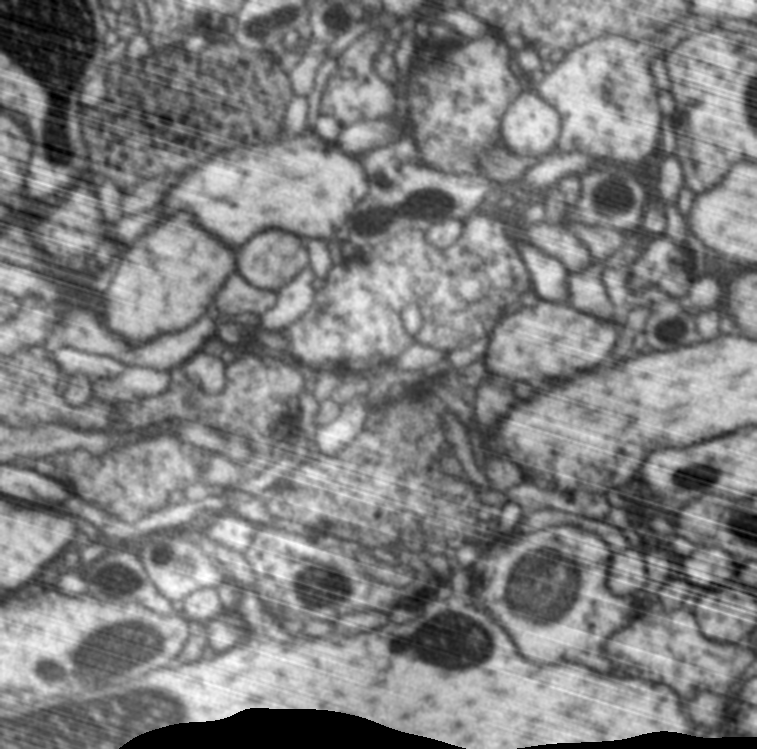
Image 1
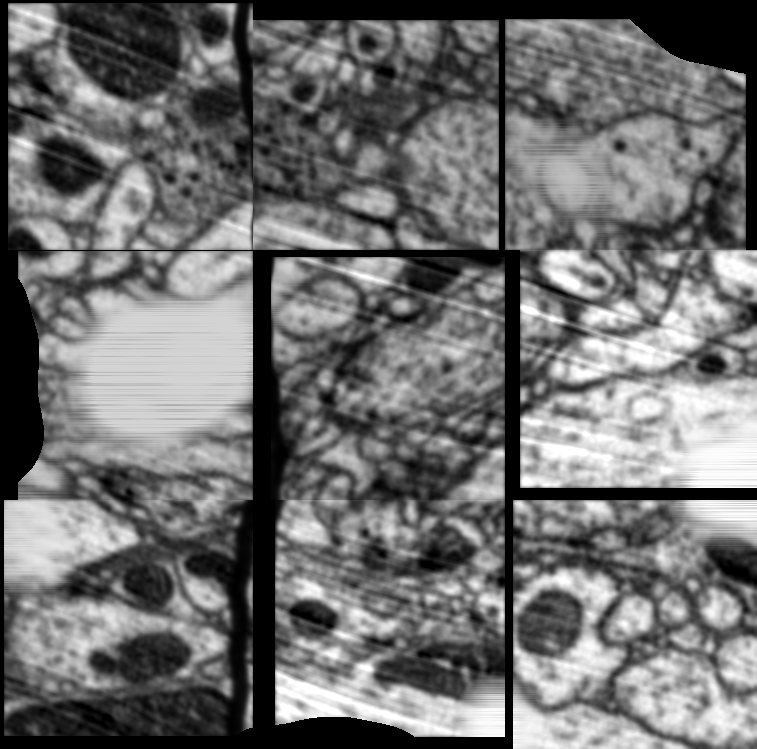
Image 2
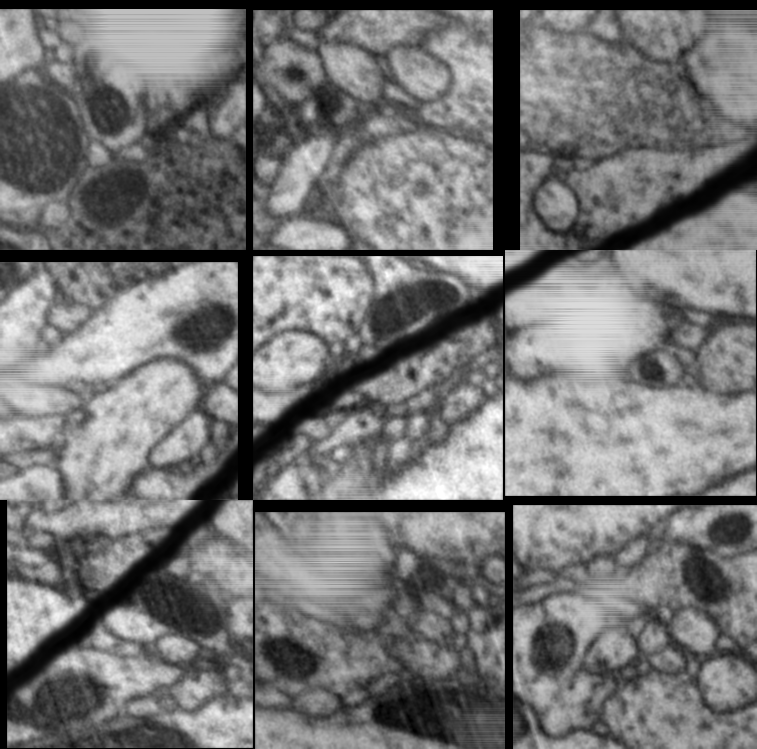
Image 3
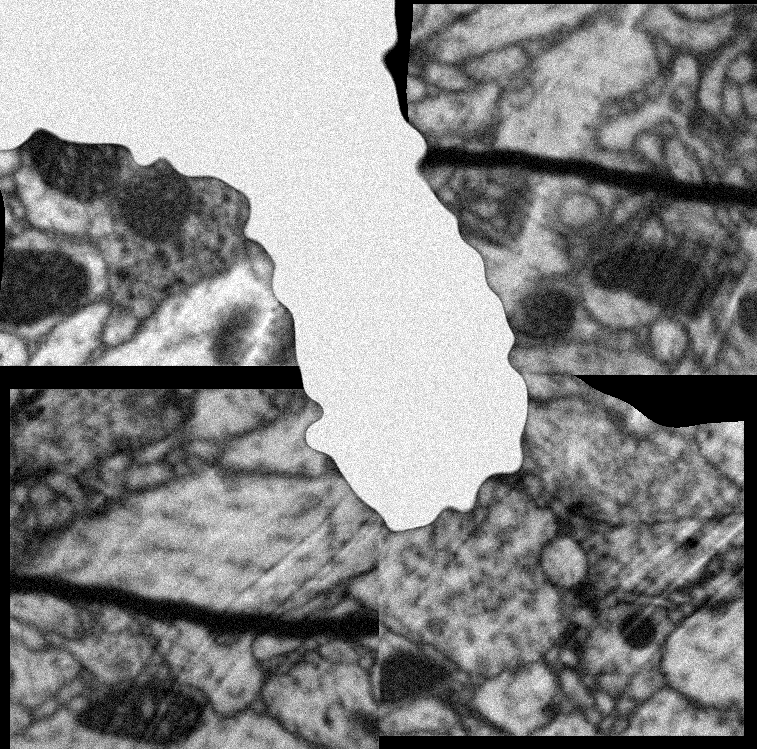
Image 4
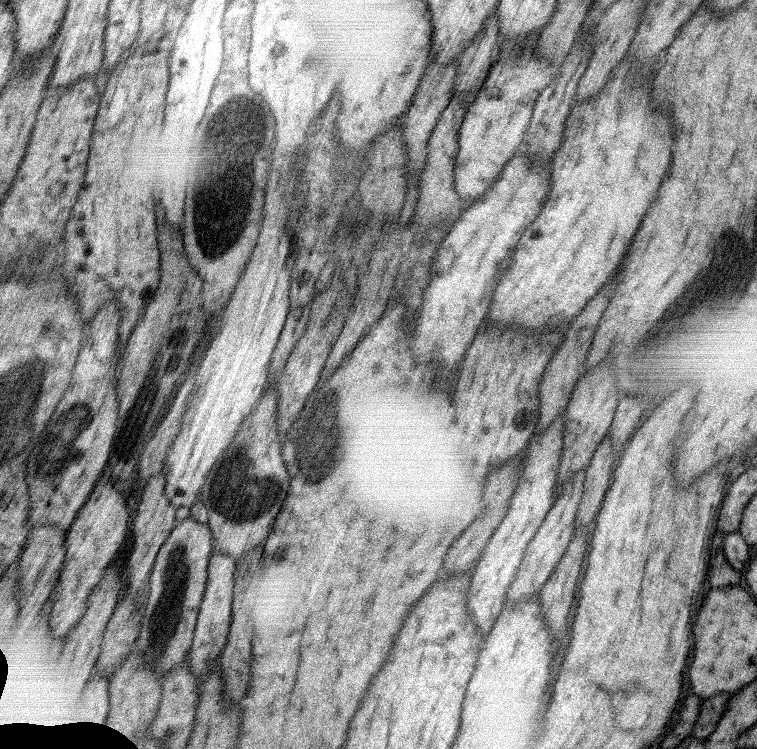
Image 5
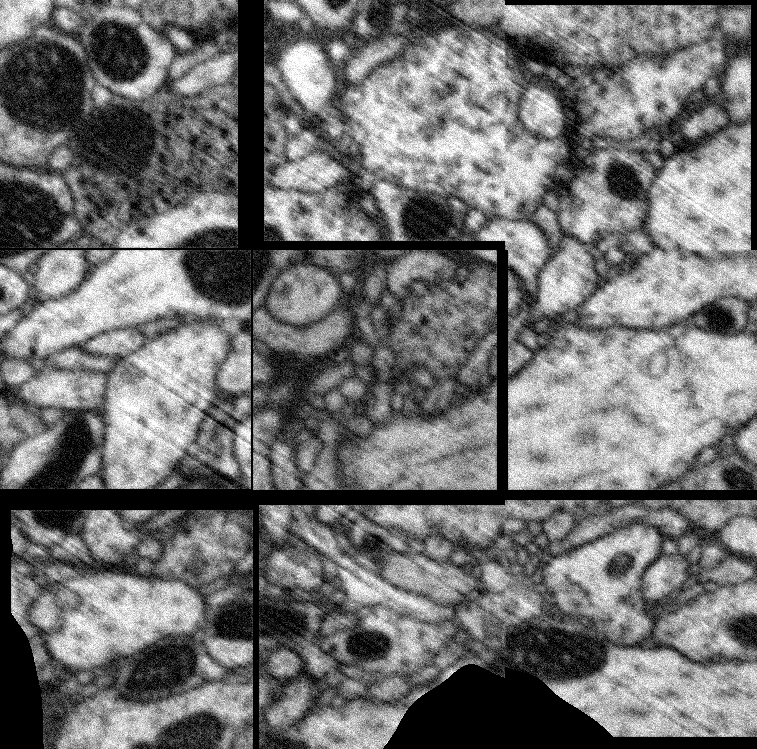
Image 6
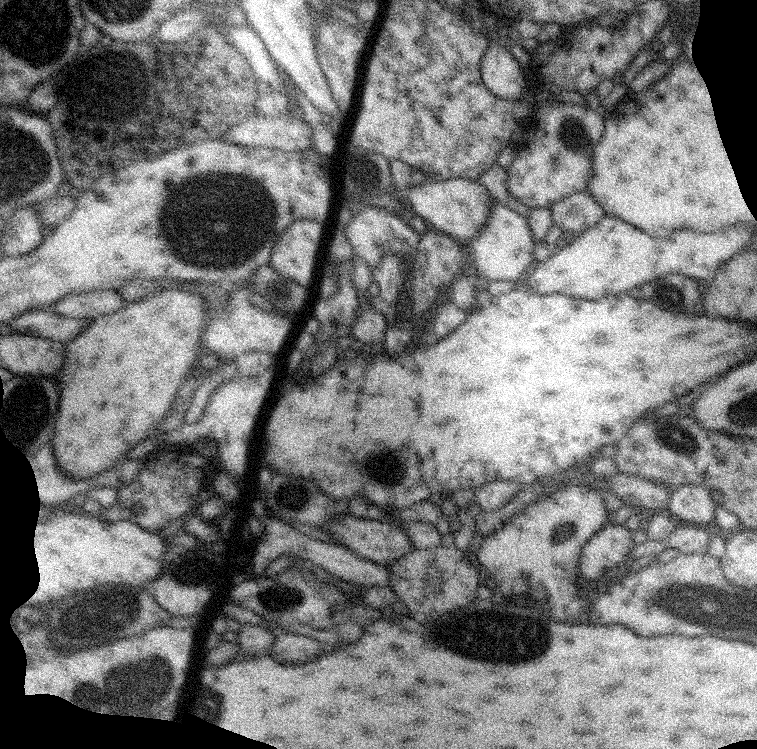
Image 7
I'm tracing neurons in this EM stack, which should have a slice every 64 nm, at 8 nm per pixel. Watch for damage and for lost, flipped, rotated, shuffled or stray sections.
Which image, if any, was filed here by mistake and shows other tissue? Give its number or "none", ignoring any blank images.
5

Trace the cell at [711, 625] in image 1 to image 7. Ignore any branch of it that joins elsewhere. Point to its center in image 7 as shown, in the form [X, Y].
[751, 561]

